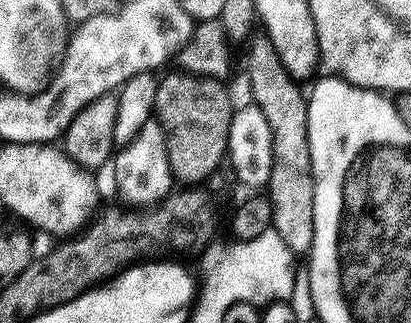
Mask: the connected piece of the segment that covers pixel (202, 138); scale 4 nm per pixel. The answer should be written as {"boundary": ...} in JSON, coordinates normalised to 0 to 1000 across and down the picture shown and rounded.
{"boundary":[[[423,226],[384,245],[372,353],[399,409],[418,554],[436,570],[494,570],[552,489],[567,325],[535,245]]]}

